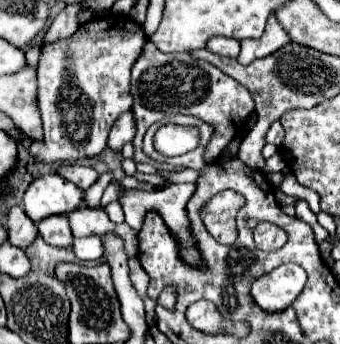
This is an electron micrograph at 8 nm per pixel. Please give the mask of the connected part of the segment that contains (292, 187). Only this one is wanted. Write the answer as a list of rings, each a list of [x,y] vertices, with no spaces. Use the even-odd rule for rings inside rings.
[[[284,178],[278,189],[286,195],[293,196],[299,199],[304,199],[308,203],[309,208],[315,214],[317,214],[317,212],[321,210],[319,194],[314,190],[299,184],[296,178]]]

